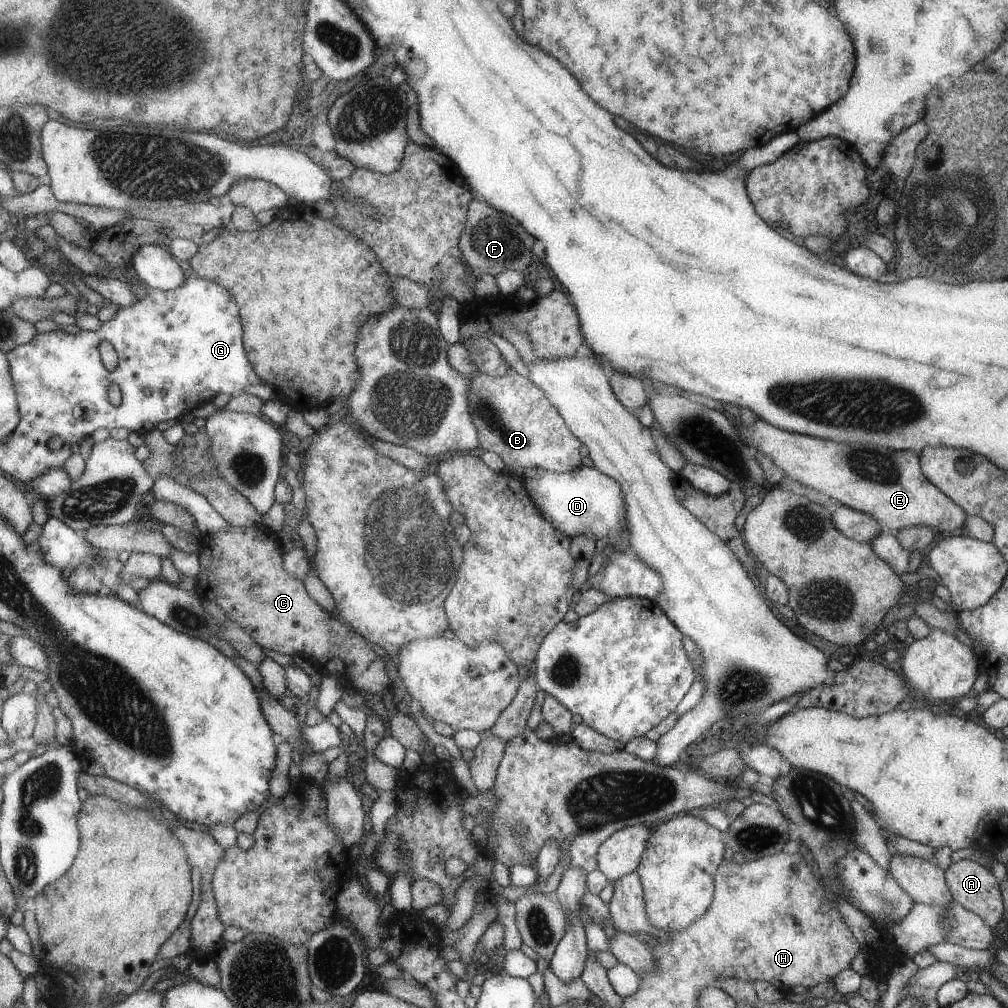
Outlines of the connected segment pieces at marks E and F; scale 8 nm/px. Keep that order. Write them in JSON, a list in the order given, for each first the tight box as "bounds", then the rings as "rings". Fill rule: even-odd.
[{"bounds":[740,418,967,537],"rings":[[[757,418],[751,427],[740,424],[740,437],[744,443],[756,446],[757,452],[761,451],[766,454],[785,475],[795,482],[799,482],[803,488],[813,488],[813,490],[825,494],[827,498],[839,500],[846,507],[871,515],[878,521],[883,531],[894,533],[905,527],[923,525],[932,528],[939,537],[943,534],[960,531],[966,519],[967,514],[962,507],[951,502],[951,499],[947,498],[942,490],[925,478],[919,458],[911,451],[894,451],[882,446],[826,441],[819,437],[781,430],[763,419]]]},{"bounds":[459,196,533,277],"rings":[[[477,196],[469,202],[465,228],[459,237],[459,246],[463,247],[463,260],[469,269],[477,269],[479,274],[485,272],[493,277],[503,270],[521,273],[531,260],[531,244],[533,236],[525,232],[521,224],[515,222],[511,216],[498,211]]]}]

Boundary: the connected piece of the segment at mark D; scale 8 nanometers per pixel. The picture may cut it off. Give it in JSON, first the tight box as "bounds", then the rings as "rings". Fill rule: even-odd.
{"bounds":[507,466,628,550],"rings":[[[580,466],[577,470],[567,471],[566,473],[556,473],[553,471],[544,471],[537,468],[507,468],[509,473],[515,473],[518,477],[522,478],[524,486],[526,487],[527,494],[534,501],[534,505],[543,514],[543,518],[555,530],[561,531],[568,537],[573,538],[577,535],[586,537],[593,537],[594,540],[599,540],[603,537],[608,538],[606,545],[610,544],[613,550],[618,548],[620,542],[618,541],[617,534],[625,533],[628,537],[626,528],[626,503],[622,495],[622,489],[615,482],[614,478],[603,474],[601,471],[593,467]]]}

